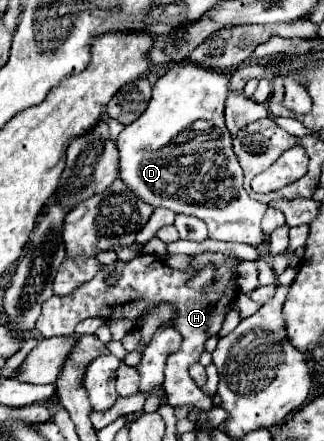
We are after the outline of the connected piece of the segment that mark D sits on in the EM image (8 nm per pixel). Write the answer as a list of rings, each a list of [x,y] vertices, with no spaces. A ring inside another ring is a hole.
[[[196,63],[176,65],[168,69],[152,87],[148,109],[128,125],[116,139],[120,151],[120,177],[152,207],[168,207],[174,213],[196,215],[206,221],[210,239],[244,243],[260,247],[266,241],[262,231],[262,215],[268,205],[250,199],[242,187],[242,167],[232,151],[232,137],[224,125],[224,101],[228,97],[228,75]]]

